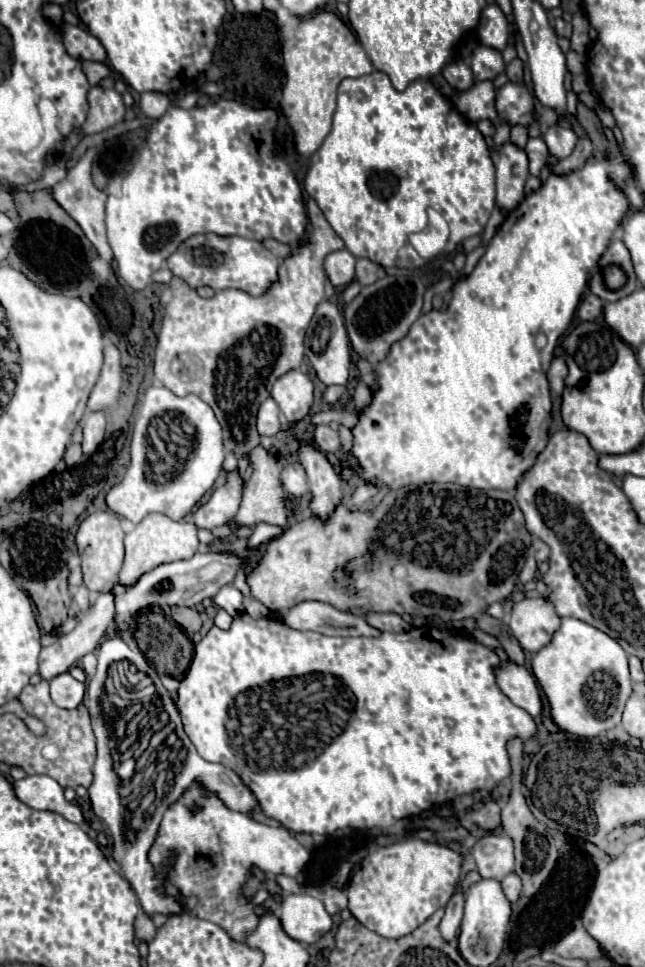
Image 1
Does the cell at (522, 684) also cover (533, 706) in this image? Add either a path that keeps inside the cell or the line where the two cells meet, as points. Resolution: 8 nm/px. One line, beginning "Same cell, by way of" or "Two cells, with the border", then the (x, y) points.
Same cell, by way of (528, 693)

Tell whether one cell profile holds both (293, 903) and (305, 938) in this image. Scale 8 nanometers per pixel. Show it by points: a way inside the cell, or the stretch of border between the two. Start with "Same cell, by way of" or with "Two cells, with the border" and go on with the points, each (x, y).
Same cell, by way of (294, 933)

